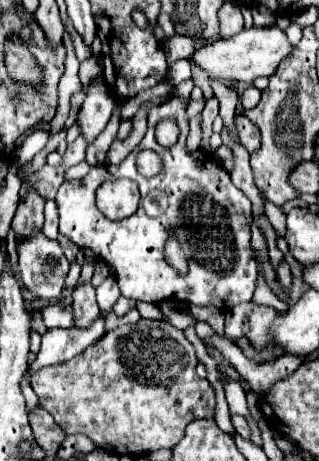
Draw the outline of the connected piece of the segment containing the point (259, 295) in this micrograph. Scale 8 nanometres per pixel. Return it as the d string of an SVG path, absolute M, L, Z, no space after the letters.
M255 255L258 269L258 278L256 284L256 290L253 294L252 301L258 305L265 305L271 307L280 313L286 313L288 307L278 299L278 297L272 293L269 286L266 283L264 273L262 271L262 264Z

